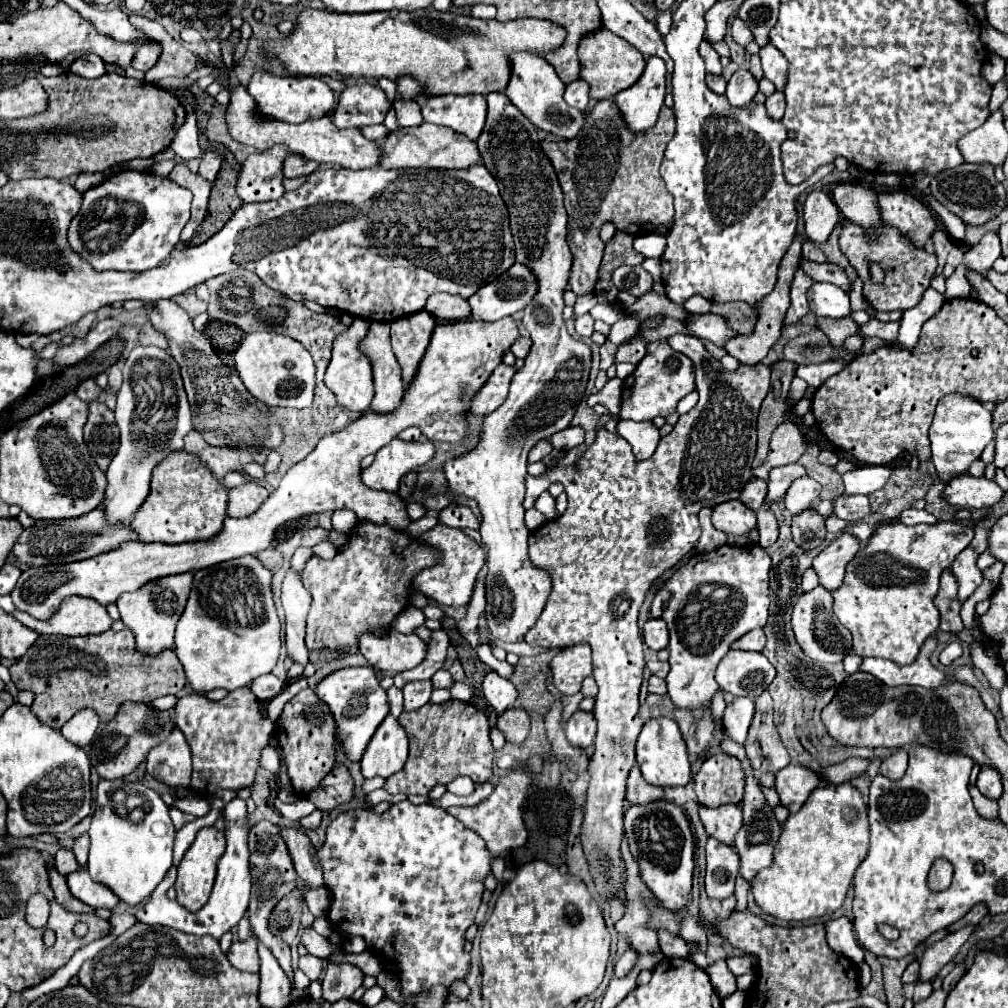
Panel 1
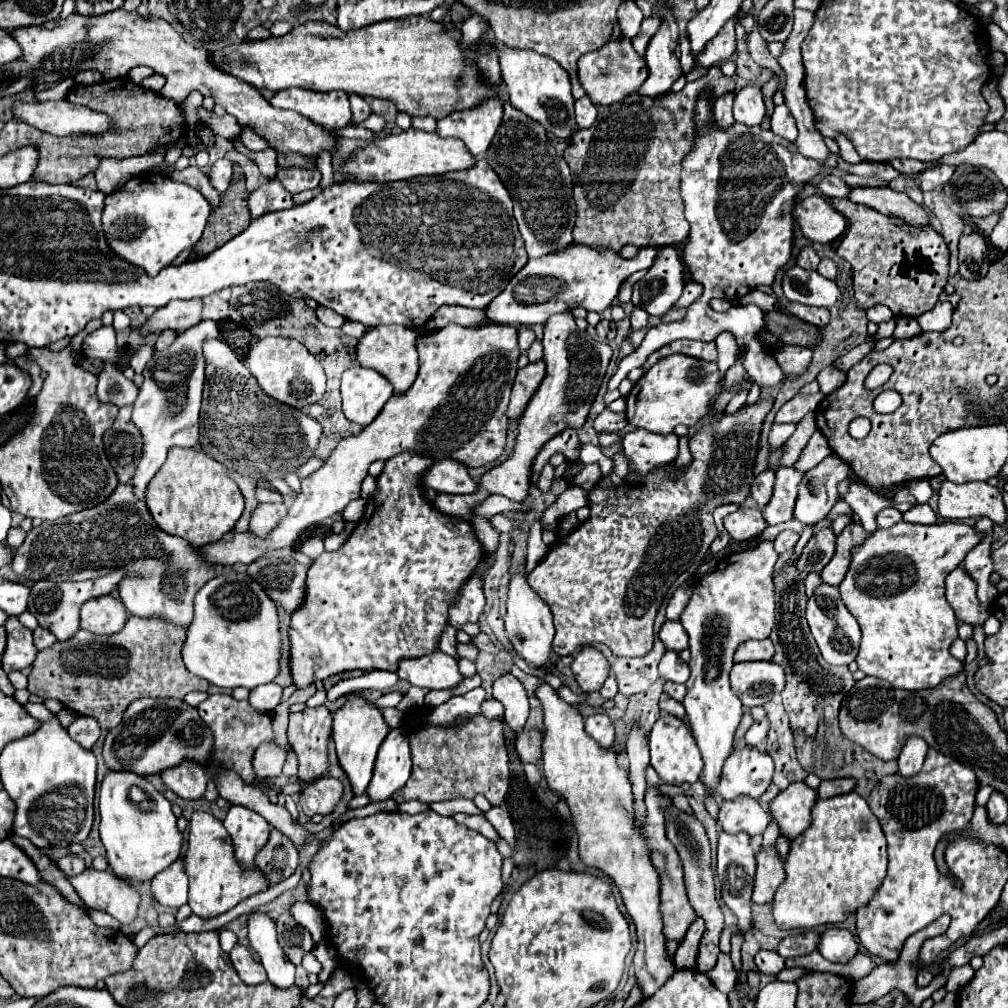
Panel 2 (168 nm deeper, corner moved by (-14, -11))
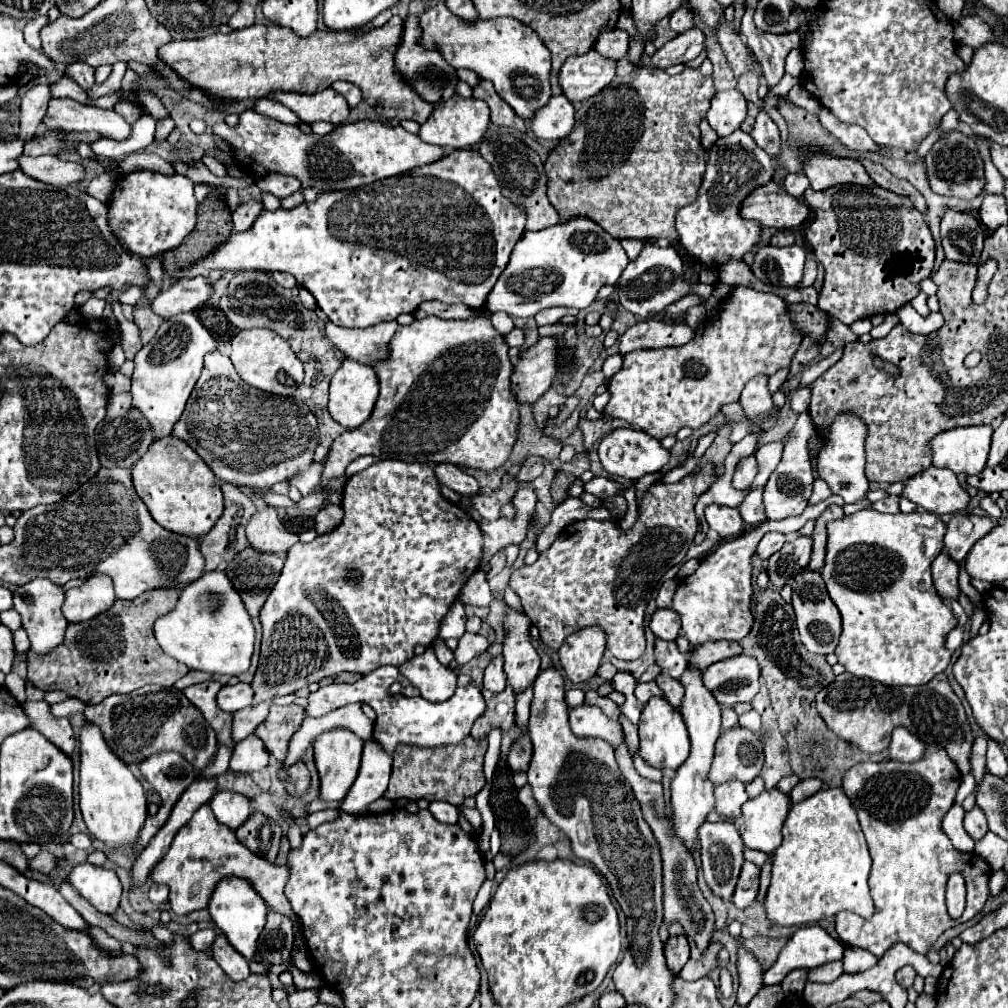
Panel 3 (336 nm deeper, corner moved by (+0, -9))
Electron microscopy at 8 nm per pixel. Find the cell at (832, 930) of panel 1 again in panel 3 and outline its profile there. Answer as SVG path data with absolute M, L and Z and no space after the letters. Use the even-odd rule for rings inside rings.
M819 925L801 927L787 941L783 951L779 953L777 963L769 971L765 971L763 983L777 985L793 969L799 969L799 967L815 969L825 963L839 961L843 957L843 951L845 951L845 945L833 939L823 927Z

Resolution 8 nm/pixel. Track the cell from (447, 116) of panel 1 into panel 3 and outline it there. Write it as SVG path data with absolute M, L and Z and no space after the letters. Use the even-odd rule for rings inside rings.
M461 95L451 97L449 101L443 101L441 105L433 107L433 113L429 119L421 125L419 135L425 143L441 145L441 147L451 147L451 149L465 149L481 141L489 127L489 107L485 101L479 99L463 99Z

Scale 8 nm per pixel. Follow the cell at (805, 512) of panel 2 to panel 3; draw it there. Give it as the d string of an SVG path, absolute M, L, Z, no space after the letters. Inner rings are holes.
M805 411L799 415L795 427L783 439L783 443L785 443L783 459L781 459L779 467L773 471L773 475L769 477L769 481L765 483L763 505L765 505L767 519L785 519L785 517L801 515L803 509L807 507L807 501L809 501L811 489L813 489L813 469L811 469L811 461L809 461L809 453L807 453L807 439L813 435L815 435L815 427L809 417L809 411Z

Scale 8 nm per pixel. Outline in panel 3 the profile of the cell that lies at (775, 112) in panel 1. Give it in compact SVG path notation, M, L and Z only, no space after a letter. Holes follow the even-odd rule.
M767 113L757 115L753 131L749 135L765 153L769 153L769 157L779 157L779 129L773 125L773 119Z

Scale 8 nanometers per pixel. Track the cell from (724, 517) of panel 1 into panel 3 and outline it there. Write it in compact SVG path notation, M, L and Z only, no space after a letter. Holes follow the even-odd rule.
M707 505L705 519L721 537L737 537L743 531L743 519L737 509L723 505Z

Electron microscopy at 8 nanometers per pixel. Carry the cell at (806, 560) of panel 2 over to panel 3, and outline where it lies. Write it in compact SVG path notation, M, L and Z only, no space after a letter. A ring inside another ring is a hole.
M797 537L791 543L785 543L773 557L767 559L765 571L769 575L769 585L773 589L781 589L791 583L793 577L807 569L811 557L811 537Z

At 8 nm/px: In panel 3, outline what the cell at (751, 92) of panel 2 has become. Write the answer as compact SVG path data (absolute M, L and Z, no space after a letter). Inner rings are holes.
M729 89L713 97L711 109L707 111L707 121L717 131L719 137L727 137L735 129L739 129L745 115L747 115L745 97L737 89Z

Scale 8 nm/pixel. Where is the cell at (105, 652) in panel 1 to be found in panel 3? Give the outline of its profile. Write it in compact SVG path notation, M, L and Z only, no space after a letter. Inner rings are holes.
M153 589L153 593L143 593L141 597L135 597L135 601L115 599L113 607L101 613L101 617L93 617L93 621L69 623L63 643L57 645L51 653L47 655L35 655L31 651L27 653L27 669L29 669L27 679L45 691L63 689L69 697L77 697L85 701L87 705L101 703L105 697L115 693L135 691L147 683L173 687L173 683L179 677L183 677L189 669L181 665L179 661L173 661L169 655L161 653L161 647L157 645L153 635L153 623L155 623L155 617L169 613L175 607L177 599L179 599L179 589Z

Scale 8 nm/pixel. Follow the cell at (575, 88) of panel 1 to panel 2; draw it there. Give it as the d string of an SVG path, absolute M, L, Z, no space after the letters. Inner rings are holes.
M581 97L575 101L575 117L579 127L591 127L597 119L597 107L591 103L589 97Z

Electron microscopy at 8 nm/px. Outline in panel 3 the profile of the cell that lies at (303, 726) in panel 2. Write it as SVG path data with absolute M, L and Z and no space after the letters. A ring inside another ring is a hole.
M295 703L287 707L271 705L267 719L255 729L255 735L265 743L267 751L275 759L283 761L287 755L289 739L301 727L303 719L305 719L305 709Z

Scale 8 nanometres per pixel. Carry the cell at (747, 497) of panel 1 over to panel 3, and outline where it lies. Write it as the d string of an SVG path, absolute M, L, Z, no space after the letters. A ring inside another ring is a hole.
M749 455L737 463L737 469L733 475L733 487L749 489L755 475L757 475L757 461L755 461L755 455Z

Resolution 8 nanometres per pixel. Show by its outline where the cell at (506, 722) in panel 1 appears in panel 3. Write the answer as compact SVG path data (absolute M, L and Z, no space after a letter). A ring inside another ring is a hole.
M527 735L519 737L507 755L507 763L511 771L527 771L527 765L531 761L531 751L533 751L531 739Z

